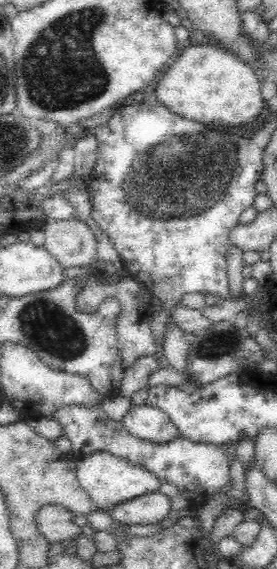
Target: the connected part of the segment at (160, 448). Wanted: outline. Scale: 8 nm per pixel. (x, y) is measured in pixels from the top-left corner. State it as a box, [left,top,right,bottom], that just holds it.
[50,404,233,511]

